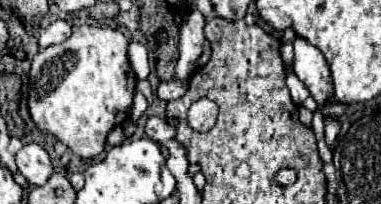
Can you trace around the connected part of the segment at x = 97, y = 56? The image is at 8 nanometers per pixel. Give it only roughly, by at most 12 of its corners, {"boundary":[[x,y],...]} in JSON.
{"boundary":[[80,26],[32,60],[28,112],[78,158],[130,116],[120,30]]}

